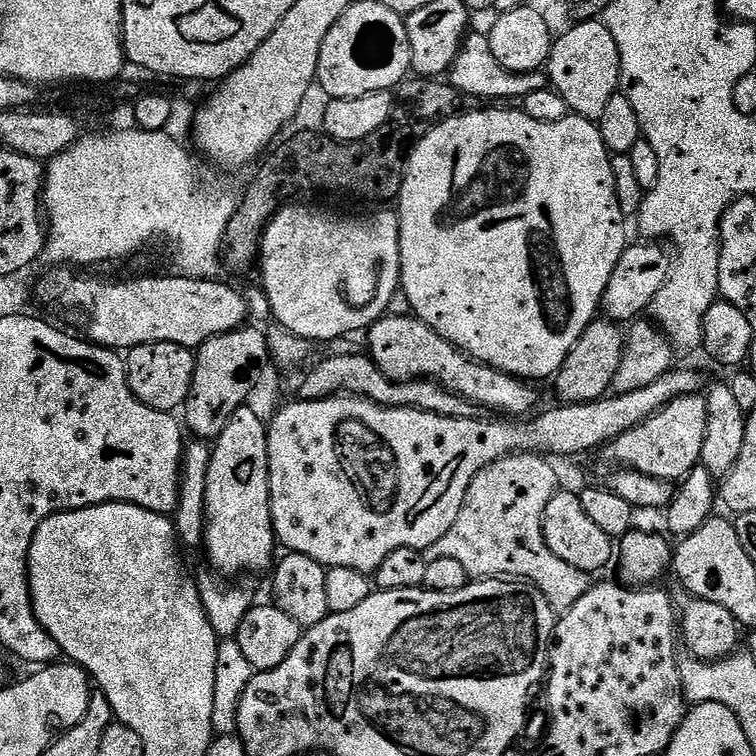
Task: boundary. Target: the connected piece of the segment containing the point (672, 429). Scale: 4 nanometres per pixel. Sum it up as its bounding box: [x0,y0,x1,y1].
[610,394,706,482]

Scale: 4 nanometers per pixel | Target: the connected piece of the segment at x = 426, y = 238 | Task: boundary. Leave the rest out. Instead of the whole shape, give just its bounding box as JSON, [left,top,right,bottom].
[398,112,630,382]

